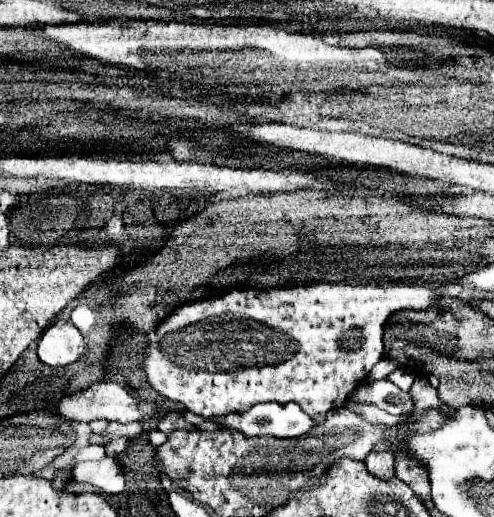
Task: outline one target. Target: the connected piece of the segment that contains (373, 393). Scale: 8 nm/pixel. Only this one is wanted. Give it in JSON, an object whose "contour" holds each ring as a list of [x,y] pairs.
{"contour":[[[389,379],[375,381],[369,389],[357,387],[353,391],[353,397],[349,397],[349,401],[373,403],[373,405],[377,405],[377,407],[385,409],[387,413],[393,413],[393,415],[407,415],[407,413],[413,413],[413,409],[415,409],[411,393],[401,391]]]}

